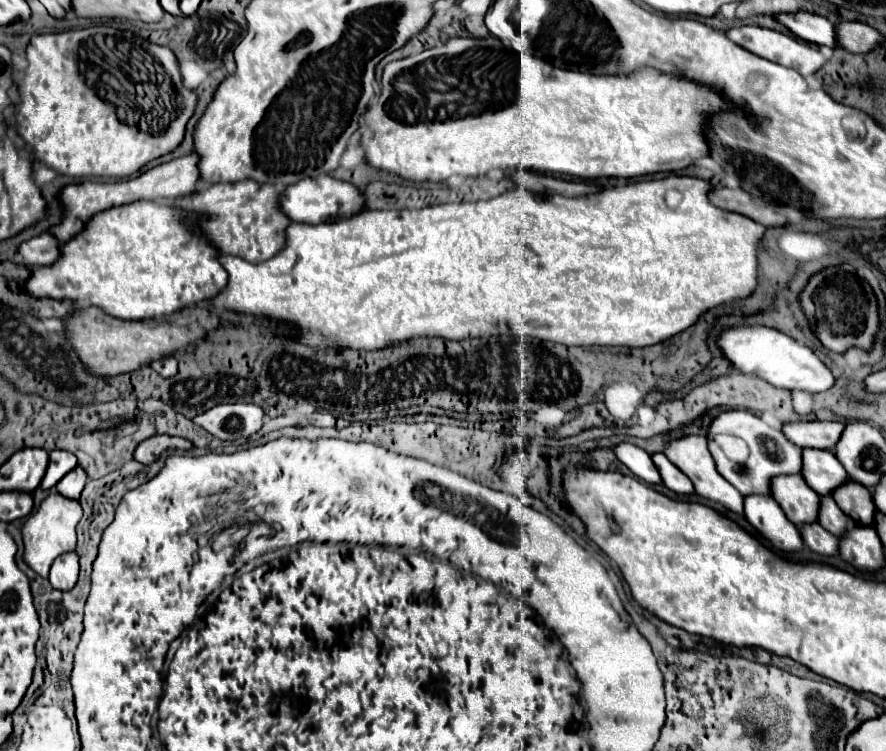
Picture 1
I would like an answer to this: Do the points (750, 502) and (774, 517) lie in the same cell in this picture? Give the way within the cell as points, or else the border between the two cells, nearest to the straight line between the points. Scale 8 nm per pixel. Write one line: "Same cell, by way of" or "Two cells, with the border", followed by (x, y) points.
Same cell, by way of (761, 509)

